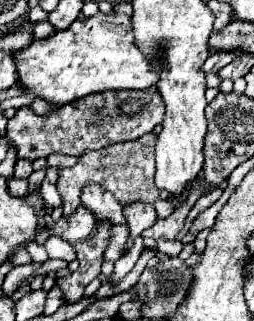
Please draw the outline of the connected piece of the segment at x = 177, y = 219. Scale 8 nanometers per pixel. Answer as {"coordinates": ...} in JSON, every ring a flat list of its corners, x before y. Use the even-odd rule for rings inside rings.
{"coordinates":[[196,180,196,184,192,184,192,196,188,196,188,200,184,200,184,204,180,204,180,208,176,208,168,218,158,218,156,224,148,230,144,230,144,238,154,238,154,240,174,240,176,234,182,230,184,226,184,220,190,212,190,208,194,206,194,202,202,196,202,186,200,182]]}

